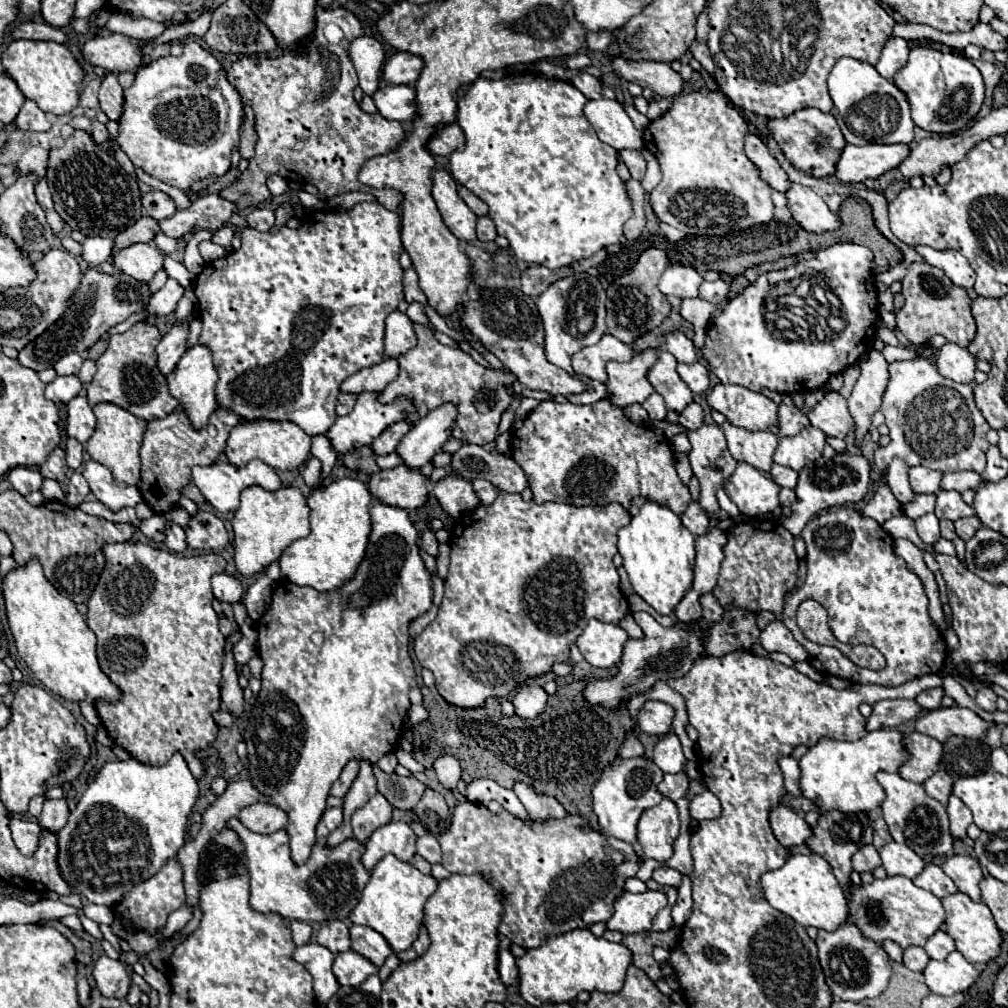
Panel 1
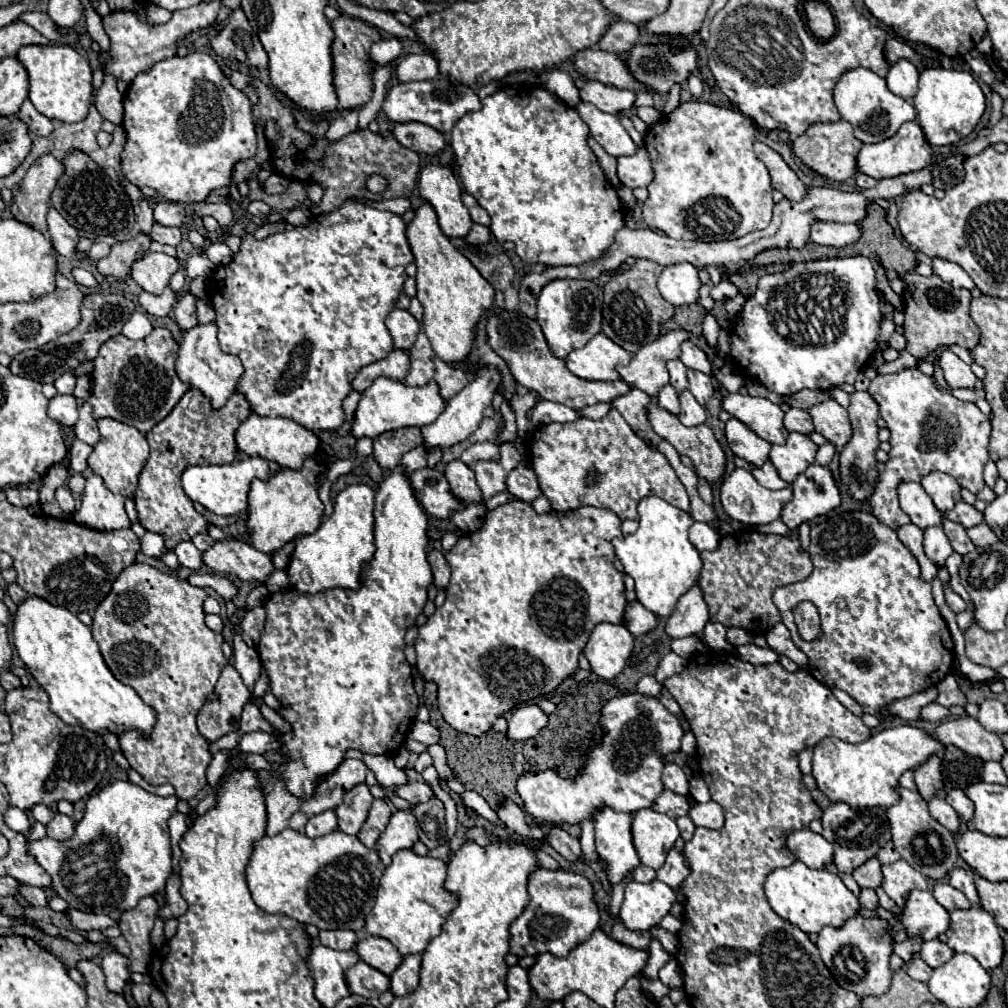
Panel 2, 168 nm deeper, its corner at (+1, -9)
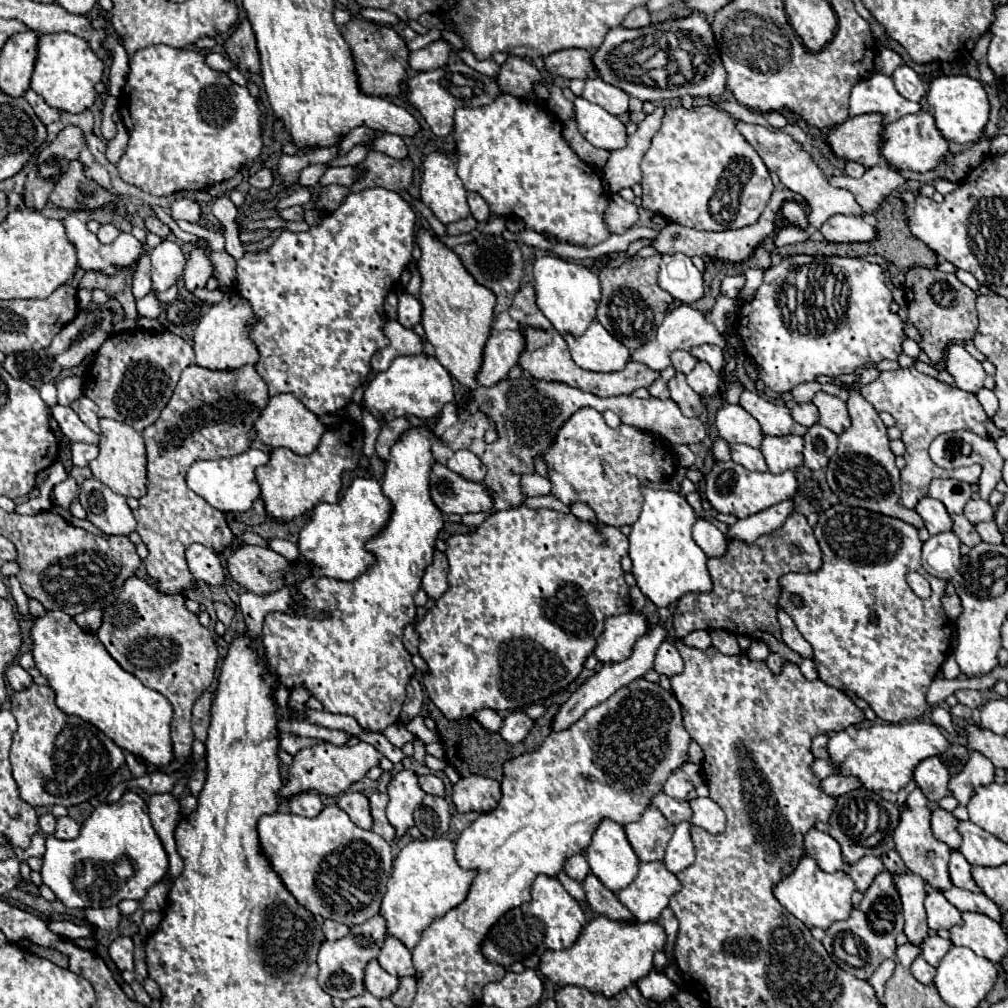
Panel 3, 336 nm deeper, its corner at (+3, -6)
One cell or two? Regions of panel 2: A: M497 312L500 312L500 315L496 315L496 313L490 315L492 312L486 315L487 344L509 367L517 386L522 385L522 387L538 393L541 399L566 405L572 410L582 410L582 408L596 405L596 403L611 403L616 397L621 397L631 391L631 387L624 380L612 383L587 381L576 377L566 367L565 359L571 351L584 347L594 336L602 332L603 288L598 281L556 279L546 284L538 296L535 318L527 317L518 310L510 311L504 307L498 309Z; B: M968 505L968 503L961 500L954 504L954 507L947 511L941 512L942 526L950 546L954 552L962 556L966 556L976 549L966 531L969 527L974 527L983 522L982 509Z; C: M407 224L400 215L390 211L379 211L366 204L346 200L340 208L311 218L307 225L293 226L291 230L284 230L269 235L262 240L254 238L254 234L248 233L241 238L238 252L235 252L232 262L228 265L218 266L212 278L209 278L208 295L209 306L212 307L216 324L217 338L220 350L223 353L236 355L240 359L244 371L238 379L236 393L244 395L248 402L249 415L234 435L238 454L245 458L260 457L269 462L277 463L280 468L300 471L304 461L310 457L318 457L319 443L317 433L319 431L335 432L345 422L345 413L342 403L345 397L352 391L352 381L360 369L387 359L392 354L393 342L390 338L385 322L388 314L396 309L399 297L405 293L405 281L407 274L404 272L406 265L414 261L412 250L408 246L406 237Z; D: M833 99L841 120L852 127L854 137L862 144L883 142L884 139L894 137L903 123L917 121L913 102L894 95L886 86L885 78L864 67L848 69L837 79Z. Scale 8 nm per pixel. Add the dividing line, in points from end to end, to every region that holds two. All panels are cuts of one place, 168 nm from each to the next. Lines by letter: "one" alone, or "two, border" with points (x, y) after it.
A: two, border (535, 318), (549, 350), (555, 356), (564, 360)
B: two, border (943, 520), (948, 519), (958, 522), (966, 530)
C: two, border (251, 414), (291, 418), (316, 434)
D: one

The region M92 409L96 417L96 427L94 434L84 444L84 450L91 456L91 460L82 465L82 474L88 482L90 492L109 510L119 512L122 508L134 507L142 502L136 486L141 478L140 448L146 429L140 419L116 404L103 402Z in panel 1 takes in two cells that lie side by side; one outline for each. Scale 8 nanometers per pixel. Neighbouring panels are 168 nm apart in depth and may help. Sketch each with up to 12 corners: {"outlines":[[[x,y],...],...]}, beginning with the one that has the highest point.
{"outlines":[[[96,404],[84,450],[116,484],[137,486],[146,432],[131,412]],[[82,465],[90,492],[119,512],[142,502],[136,486],[115,483],[109,468]]]}

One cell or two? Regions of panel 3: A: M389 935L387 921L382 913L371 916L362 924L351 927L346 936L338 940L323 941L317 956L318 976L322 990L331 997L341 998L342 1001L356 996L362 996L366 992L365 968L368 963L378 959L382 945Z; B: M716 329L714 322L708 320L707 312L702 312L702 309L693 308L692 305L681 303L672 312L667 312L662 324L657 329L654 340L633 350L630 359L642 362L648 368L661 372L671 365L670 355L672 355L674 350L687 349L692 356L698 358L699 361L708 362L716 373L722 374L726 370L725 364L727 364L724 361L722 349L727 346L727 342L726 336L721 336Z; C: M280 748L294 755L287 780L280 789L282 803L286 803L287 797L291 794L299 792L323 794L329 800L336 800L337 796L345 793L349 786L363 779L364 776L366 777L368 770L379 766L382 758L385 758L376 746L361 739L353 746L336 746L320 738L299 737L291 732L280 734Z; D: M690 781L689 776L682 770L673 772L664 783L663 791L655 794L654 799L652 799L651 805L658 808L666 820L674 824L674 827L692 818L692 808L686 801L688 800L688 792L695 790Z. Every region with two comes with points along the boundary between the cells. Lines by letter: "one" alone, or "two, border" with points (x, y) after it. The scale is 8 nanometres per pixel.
A: one
B: two, border (722, 348), (714, 343), (702, 343), (688, 350)
C: two, border (325, 742), (302, 747), (294, 755)
D: two, border (662, 791), (675, 799), (685, 801)

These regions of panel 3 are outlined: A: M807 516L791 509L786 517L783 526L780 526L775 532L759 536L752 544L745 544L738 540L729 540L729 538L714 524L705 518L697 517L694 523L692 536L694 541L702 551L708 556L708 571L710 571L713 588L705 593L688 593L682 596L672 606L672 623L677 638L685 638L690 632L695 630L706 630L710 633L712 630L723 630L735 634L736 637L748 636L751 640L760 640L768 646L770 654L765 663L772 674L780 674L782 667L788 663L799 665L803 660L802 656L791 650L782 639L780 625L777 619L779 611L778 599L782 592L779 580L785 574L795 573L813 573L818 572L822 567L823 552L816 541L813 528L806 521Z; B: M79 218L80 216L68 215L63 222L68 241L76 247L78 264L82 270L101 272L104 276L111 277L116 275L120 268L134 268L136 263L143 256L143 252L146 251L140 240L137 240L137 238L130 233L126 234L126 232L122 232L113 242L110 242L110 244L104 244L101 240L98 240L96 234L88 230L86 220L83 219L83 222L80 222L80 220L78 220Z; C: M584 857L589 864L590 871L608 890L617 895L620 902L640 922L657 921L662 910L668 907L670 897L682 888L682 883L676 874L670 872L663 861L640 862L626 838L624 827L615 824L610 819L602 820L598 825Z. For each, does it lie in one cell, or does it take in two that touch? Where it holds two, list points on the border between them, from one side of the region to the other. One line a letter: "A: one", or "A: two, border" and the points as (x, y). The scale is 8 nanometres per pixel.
A: two, border (729, 540), (724, 555), (709, 559)
B: one
C: two, border (641, 862), (638, 865), (638, 871), (634, 878), (616, 894)

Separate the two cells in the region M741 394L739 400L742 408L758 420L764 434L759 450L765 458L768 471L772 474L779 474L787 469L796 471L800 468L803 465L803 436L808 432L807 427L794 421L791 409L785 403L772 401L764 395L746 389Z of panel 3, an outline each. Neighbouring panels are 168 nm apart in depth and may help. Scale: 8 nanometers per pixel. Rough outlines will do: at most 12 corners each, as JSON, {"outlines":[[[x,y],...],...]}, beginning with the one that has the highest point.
{"outlines":[[[746,389],[742,408],[758,420],[764,435],[803,437],[785,403]],[[764,435],[772,474],[803,465],[803,437]]]}

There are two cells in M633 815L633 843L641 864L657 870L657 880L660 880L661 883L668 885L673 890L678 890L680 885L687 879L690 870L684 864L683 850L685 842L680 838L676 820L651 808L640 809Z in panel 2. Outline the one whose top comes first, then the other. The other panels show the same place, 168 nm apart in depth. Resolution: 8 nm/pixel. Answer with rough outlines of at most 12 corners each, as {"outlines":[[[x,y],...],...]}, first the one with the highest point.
{"outlines":[[[651,808],[633,815],[641,864],[660,869],[680,838],[676,820]],[[676,840],[657,880],[678,890],[690,870],[684,864],[685,842]]]}

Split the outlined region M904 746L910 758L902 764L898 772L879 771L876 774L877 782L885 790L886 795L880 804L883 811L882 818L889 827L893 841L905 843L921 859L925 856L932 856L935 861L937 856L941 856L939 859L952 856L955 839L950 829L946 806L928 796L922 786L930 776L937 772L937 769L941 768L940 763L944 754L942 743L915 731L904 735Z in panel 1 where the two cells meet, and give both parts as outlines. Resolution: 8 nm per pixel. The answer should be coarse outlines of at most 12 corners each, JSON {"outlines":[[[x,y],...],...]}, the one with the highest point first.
{"outlines":[[[915,731],[904,735],[910,758],[898,774],[923,785],[944,754],[942,743]],[[879,771],[893,841],[921,859],[954,855],[946,806]]]}

